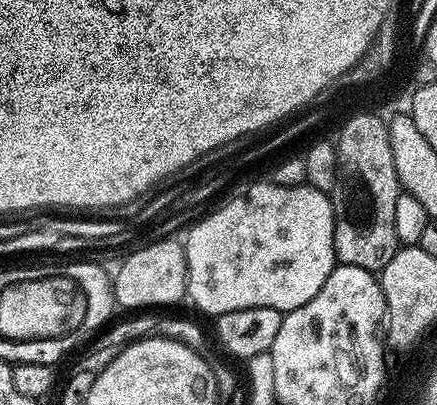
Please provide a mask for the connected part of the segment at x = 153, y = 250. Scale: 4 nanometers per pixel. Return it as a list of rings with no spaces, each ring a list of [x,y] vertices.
[[[165,239],[163,241],[148,241],[141,249],[136,249],[132,254],[124,257],[118,279],[112,283],[112,292],[117,306],[120,305],[124,311],[144,311],[149,307],[160,307],[156,305],[172,305],[175,301],[185,300],[188,291],[188,264],[184,254],[183,244],[176,239]]]

